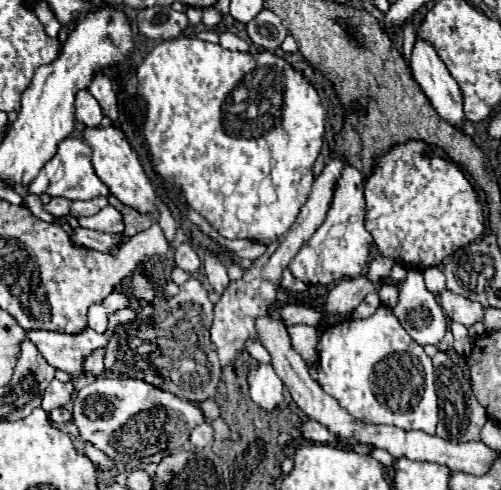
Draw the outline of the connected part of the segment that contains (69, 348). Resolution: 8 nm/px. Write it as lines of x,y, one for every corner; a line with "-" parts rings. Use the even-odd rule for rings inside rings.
123,308
123,310
117,310
115,314
111,314
111,318
109,318
109,330
107,330
105,334
97,334
97,332
91,330
91,328
85,328
85,330
81,330
81,332
77,332
77,334
31,330
31,332
27,334
27,338
29,338
31,342
35,342
37,350
43,354
43,358
45,358
53,368
63,370
63,372
67,372
73,380
77,380
77,378
87,376
87,372
85,372
85,368
83,368
85,358
89,358
97,348
103,348
103,346
109,342
109,336
113,334
113,326
115,326
115,324
133,322
133,320
135,320
135,312
133,312
131,308

